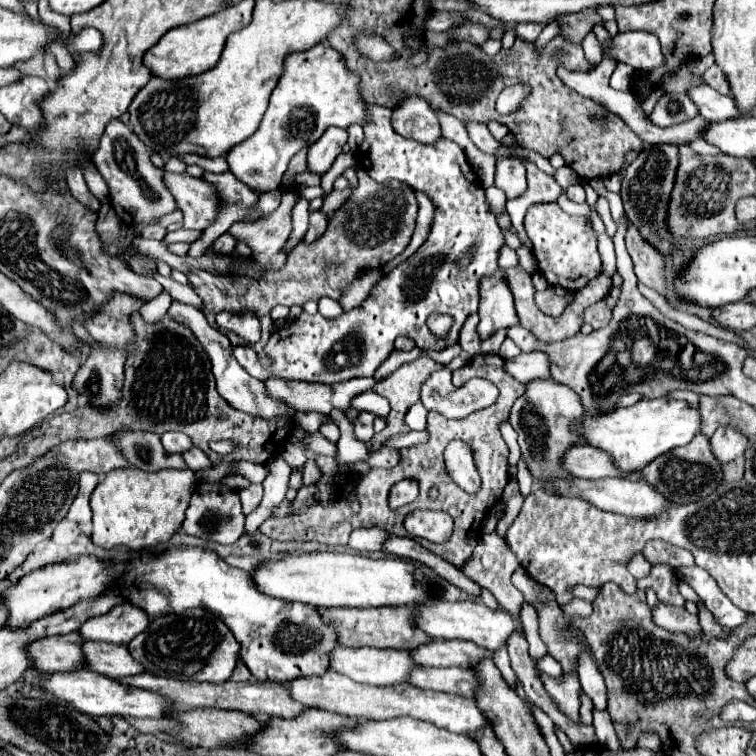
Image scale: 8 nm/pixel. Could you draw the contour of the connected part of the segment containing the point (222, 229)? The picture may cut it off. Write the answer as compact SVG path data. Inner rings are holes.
M207 172L203 178L213 182L222 204L217 215L217 226L211 226L211 230L205 232L203 240L197 240L190 245L187 256L193 258L203 256L207 246L213 244L213 240L217 240L221 234L225 234L233 223L243 221L249 216L259 216L259 212L255 210L259 194L255 194L249 186L245 186L237 178L233 178L231 172L223 172L223 174Z

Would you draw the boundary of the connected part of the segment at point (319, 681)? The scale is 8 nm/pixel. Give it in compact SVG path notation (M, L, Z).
M325 672L323 676L301 676L289 684L285 684L289 690L289 696L307 706L317 710L327 710L335 714L343 714L349 718L399 718L399 716L411 716L417 720L431 722L439 728L451 730L455 734L475 734L481 726L489 724L485 714L477 708L475 700L461 698L455 694L435 692L435 690L421 690L411 684L393 684L393 686L371 686L371 684L359 684L351 682L349 678Z

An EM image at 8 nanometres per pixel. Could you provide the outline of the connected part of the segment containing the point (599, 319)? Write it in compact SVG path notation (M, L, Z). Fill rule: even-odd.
M601 300L601 302L597 302L585 310L585 322L591 324L593 328L603 328L603 326L607 326L611 318L612 311L609 310L609 306L605 304L605 300Z

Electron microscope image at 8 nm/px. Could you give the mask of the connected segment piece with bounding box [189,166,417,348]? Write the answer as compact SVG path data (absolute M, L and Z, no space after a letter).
M361 166L357 168L357 178L359 178L357 190L335 212L325 234L317 242L311 244L301 242L297 250L291 250L291 254L287 254L287 264L283 270L265 272L265 280L263 278L255 280L237 274L213 276L205 270L195 268L189 274L189 284L201 296L203 300L201 310L207 316L209 324L215 326L213 312L253 310L261 322L261 340L255 344L255 348L263 348L271 336L269 312L273 306L277 304L303 306L307 300L319 300L323 296L339 300L341 290L351 280L355 280L355 276L359 276L369 268L379 268L385 262L393 260L397 254L401 254L407 248L415 230L415 218L417 218L415 192L409 186L403 186L401 182L377 184L369 178L369 174Z

